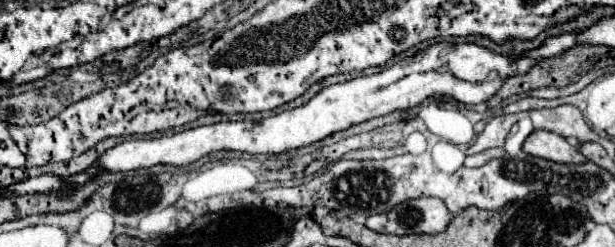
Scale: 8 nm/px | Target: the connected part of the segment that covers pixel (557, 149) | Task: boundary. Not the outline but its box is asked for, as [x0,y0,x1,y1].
[523,130,587,164]

